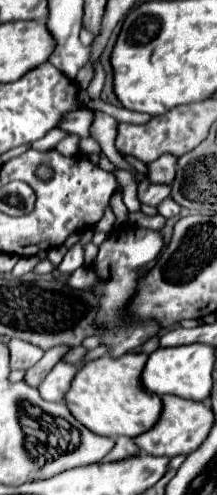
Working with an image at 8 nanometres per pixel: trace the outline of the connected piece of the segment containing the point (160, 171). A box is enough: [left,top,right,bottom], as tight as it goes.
[147,154,177,184]

